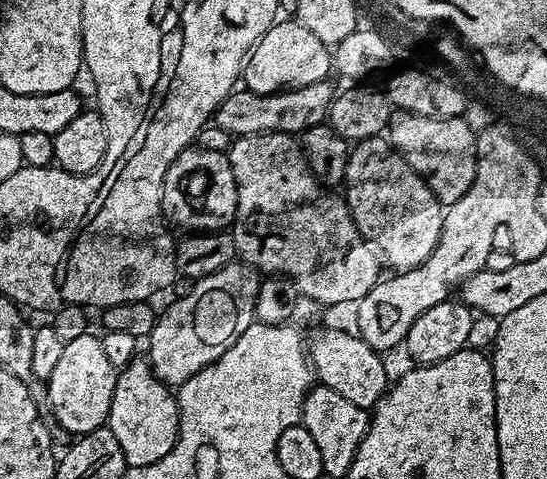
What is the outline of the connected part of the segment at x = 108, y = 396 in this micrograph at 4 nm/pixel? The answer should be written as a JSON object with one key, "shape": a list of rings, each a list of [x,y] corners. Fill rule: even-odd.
{"shape":[[[86,333],[83,337],[75,337],[75,341],[65,344],[63,353],[47,381],[55,423],[63,430],[70,431],[73,437],[80,437],[106,426],[111,413],[111,401],[115,397],[118,374],[119,368],[111,365],[96,334],[93,336],[93,333]]]}

